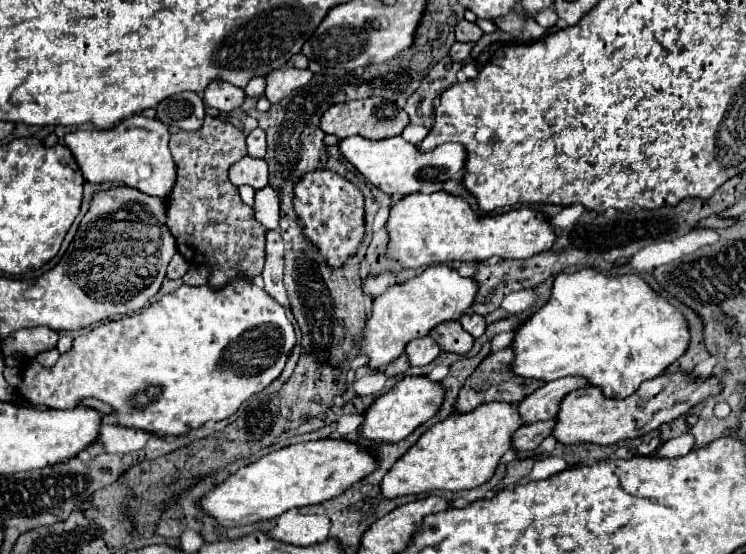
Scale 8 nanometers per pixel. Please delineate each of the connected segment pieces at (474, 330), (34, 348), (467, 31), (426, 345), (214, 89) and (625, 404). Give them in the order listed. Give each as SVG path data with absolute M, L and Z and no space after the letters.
M465 314L459 322L461 322L461 326L463 326L473 338L479 338L479 336L485 332L485 328L487 328L485 318L479 316L479 314Z
M25 328L11 332L5 340L1 340L1 350L5 356L21 354L25 358L35 358L41 352L53 350L57 346L59 334L51 328Z
M461 20L457 26L455 26L455 38L457 42L477 42L481 38L481 28L477 24L471 24L467 20Z
M429 336L411 340L405 348L405 354L409 356L411 366L427 366L439 356L439 352L441 352L441 348L435 346L435 342Z
M217 80L217 82L211 82L211 86L207 86L203 100L207 106L217 108L219 112L231 114L233 110L237 110L243 104L245 92L243 92L243 88L237 88L229 82Z
M663 374L653 380L641 384L641 388L629 398L603 398L597 386L587 390L575 390L567 394L561 402L561 410L557 414L557 426L553 436L563 444L617 444L627 438L637 438L657 430L665 422L673 422L679 416L685 416L695 404L703 402L709 396L721 394L723 384L717 376L697 378L695 374Z

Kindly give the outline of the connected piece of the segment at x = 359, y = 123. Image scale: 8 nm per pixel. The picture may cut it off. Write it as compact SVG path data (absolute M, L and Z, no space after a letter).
M371 96L367 100L355 100L355 102L343 102L343 104L335 104L327 110L327 114L323 114L321 118L321 128L325 134L333 134L339 140L349 138L349 136L363 136L369 140L383 140L383 138L391 138L391 136L399 136L405 126L409 124L409 116L403 108L399 108L395 102Z

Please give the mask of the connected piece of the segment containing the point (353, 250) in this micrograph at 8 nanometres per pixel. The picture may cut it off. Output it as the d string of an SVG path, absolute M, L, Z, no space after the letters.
M329 168L313 170L303 174L295 184L293 208L303 228L303 236L319 250L331 270L341 268L357 254L365 240L365 198L359 186Z

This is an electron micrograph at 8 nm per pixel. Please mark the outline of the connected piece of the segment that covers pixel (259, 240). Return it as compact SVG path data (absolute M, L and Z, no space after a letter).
M205 116L205 124L197 132L173 134L169 150L177 164L177 180L167 198L167 226L177 238L179 254L183 254L191 264L211 266L209 286L223 286L235 278L235 274L245 274L249 280L253 280L257 274L261 274L265 262L265 228L255 220L253 208L243 204L237 188L227 178L229 166L247 154L245 134L219 118Z

